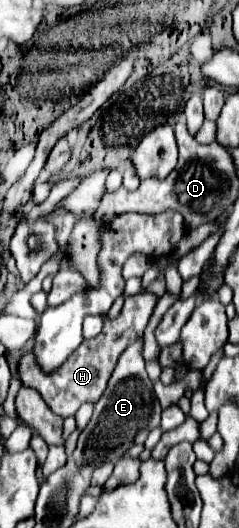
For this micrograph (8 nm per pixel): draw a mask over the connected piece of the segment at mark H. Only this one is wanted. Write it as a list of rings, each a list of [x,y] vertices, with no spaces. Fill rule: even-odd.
[[[136,293],[126,297],[126,303],[122,307],[120,317],[116,319],[104,319],[104,327],[102,331],[88,341],[82,341],[80,347],[66,359],[66,363],[54,371],[52,375],[44,375],[40,371],[40,367],[34,361],[32,353],[24,353],[20,359],[20,379],[26,387],[34,387],[38,389],[38,393],[44,397],[44,401],[48,403],[48,407],[60,415],[60,417],[70,417],[74,415],[82,403],[96,403],[100,399],[100,395],[106,389],[106,383],[116,367],[118,357],[124,353],[124,349],[138,341],[144,333],[144,327],[154,311],[156,305],[156,295],[150,293]]]

